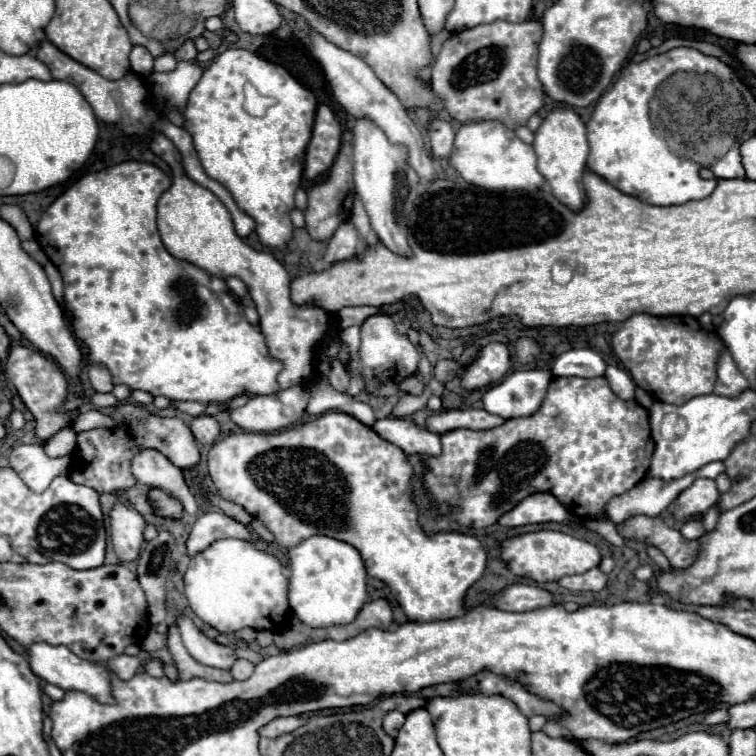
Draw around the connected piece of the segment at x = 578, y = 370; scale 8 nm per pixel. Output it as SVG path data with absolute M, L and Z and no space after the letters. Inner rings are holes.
M591 348L569 350L563 352L551 366L555 376L581 376L581 378L597 378L605 374L607 364L603 362L601 354Z

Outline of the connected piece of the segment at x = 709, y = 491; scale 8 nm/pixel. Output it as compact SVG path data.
M697 478L687 490L677 496L673 518L685 522L697 514L705 514L719 500L719 496L721 494L715 486L715 480Z

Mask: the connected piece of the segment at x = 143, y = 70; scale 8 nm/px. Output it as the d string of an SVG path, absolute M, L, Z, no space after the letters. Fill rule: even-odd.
M135 46L135 48L131 50L129 60L131 60L131 70L133 70L135 74L147 76L147 74L153 72L153 60L155 60L155 58L149 54L149 50L145 50L145 46Z

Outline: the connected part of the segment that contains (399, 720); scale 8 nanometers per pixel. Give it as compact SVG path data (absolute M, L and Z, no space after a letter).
M393 710L393 712L389 712L387 716L385 716L385 720L383 720L383 730L389 734L389 736L397 736L397 730L403 726L403 722L405 722L405 714L401 714L399 710Z

